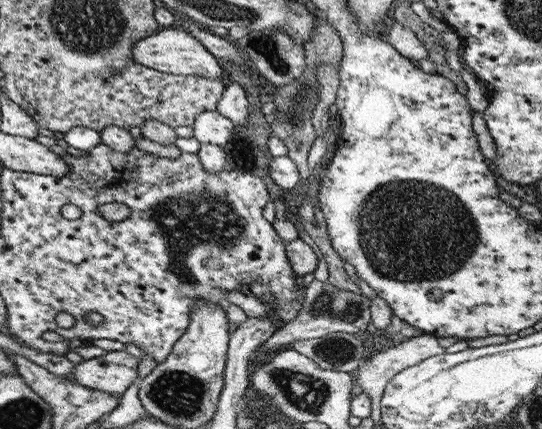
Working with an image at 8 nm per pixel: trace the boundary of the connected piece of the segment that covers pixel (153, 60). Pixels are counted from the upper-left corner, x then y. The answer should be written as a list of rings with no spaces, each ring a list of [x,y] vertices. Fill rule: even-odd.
[[[161,28],[153,36],[140,40],[133,49],[134,62],[168,74],[180,76],[202,76],[202,78],[222,79],[223,62],[214,57],[186,29]]]

